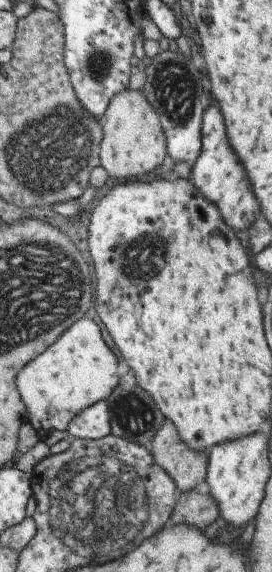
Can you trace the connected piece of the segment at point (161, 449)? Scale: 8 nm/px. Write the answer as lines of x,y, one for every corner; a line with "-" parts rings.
164,419
156,431
150,452
153,461
174,481
178,493
203,486
207,457
187,447
170,420

